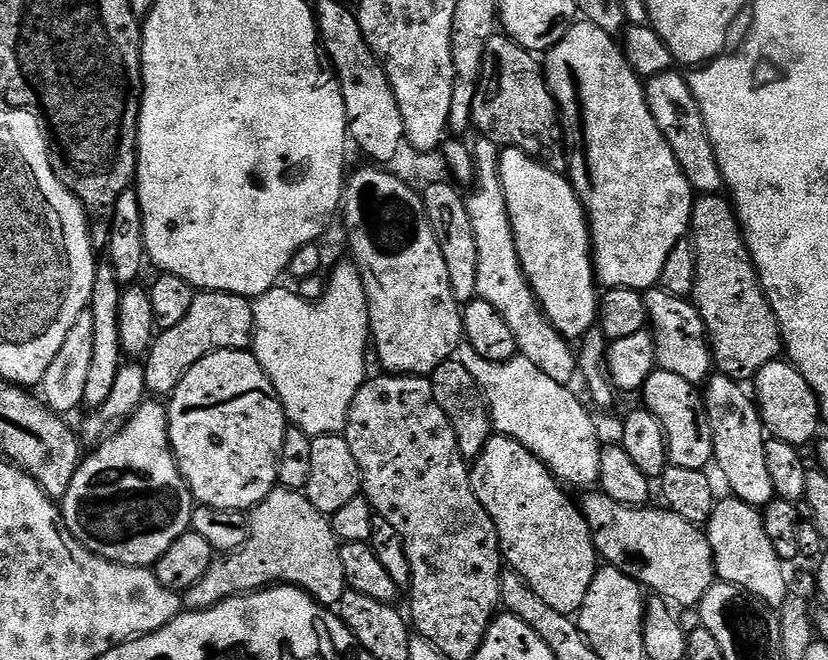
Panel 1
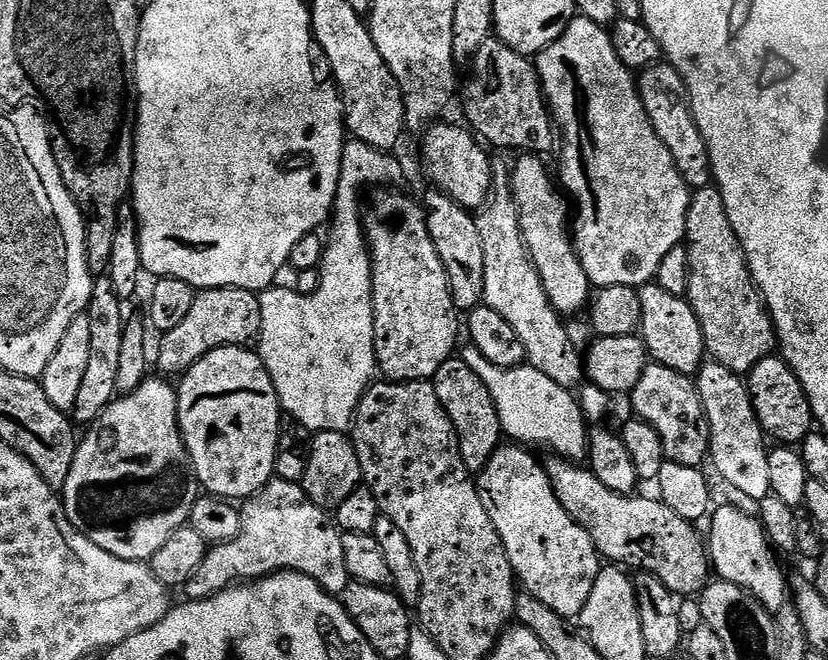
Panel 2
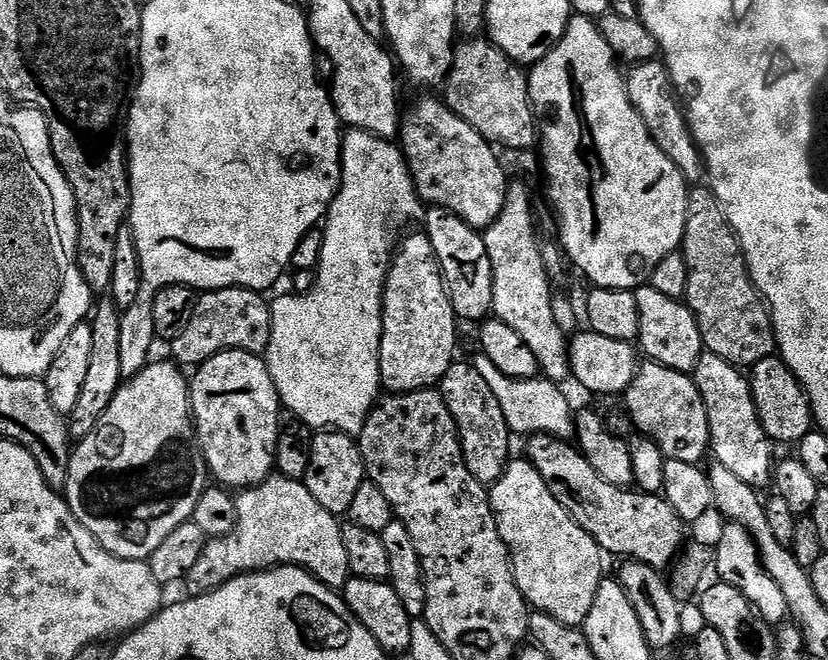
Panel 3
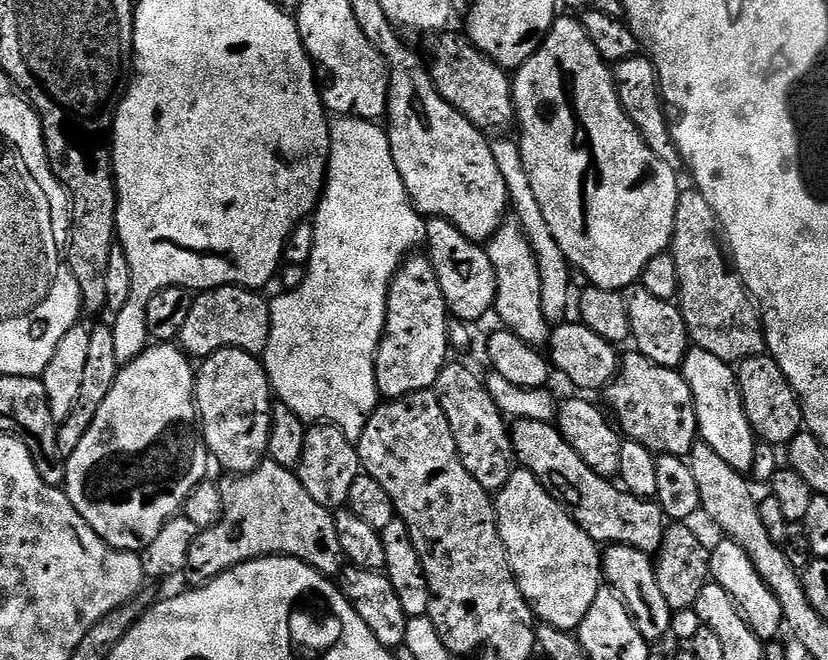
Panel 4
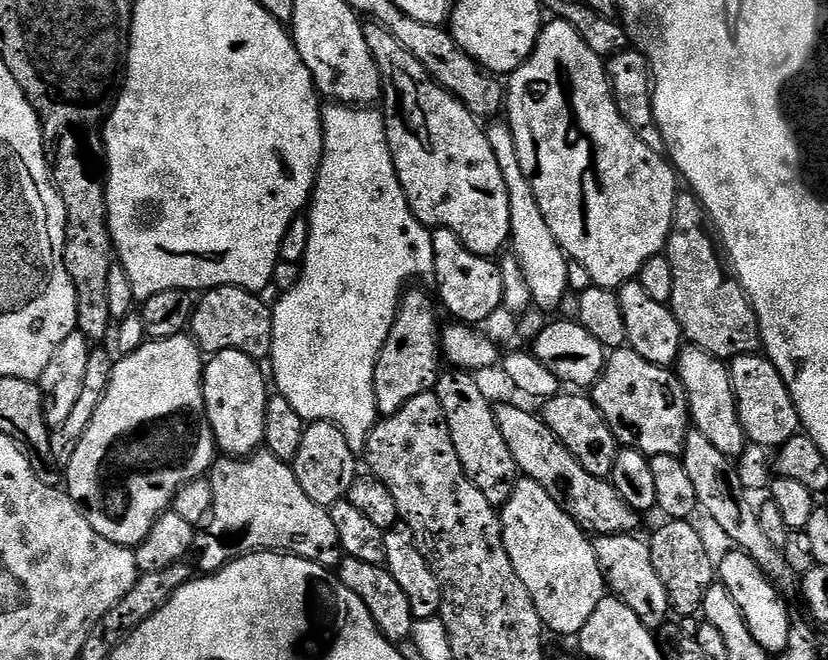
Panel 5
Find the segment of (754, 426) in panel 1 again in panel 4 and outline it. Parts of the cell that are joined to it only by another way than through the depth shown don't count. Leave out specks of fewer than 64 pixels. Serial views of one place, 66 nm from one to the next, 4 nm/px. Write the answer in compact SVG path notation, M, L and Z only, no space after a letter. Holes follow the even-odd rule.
M692 346L684 359L682 375L694 398L699 439L708 444L714 454L719 454L735 472L748 474L756 464L758 437L746 418L737 369L722 358L710 354L710 350Z

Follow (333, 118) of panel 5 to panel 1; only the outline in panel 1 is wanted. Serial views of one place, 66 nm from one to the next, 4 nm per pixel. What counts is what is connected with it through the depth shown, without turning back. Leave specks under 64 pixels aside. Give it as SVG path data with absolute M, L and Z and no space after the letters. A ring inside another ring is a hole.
M352 262L338 265L332 276L330 274L323 299L315 302L304 300L296 290L287 292L283 286L274 287L266 294L255 297L252 313L256 329L252 332L250 351L262 366L262 370L266 370L276 391L276 397L284 404L284 415L295 427L311 437L343 433L344 427L348 425L354 394L358 394L369 375L368 299L360 269Z

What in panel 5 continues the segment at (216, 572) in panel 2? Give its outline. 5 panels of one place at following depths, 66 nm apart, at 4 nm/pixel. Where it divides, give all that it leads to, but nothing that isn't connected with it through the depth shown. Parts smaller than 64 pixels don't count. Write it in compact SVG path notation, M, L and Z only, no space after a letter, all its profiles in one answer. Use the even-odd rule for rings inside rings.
M267 450L243 458L220 458L210 469L210 479L214 486L212 515L197 531L190 553L201 573L217 572L242 554L265 550L301 556L329 570L339 565L342 549L332 513L298 486L289 461L274 458Z

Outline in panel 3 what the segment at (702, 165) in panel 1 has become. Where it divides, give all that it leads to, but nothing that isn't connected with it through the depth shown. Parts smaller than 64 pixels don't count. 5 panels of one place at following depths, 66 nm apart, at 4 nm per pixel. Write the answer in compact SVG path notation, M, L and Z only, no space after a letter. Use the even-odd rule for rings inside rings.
M655 59L631 65L624 76L624 86L638 118L642 120L650 138L662 150L662 154L666 154L666 158L674 162L677 170L684 175L685 181L693 182L692 180L698 179L699 176L701 179L702 157L692 138L692 131L678 103L677 93L673 89L672 80L668 77L668 70L663 63Z

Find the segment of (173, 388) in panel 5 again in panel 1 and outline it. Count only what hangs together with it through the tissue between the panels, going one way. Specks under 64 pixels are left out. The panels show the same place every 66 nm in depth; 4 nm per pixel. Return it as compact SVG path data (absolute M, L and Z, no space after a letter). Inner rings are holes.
M152 403L156 404L141 404L122 426L99 441L93 447L96 449L81 459L74 482L70 482L70 490L66 490L62 501L64 524L70 534L74 534L74 538L91 552L97 552L116 564L155 566L158 558L162 558L162 554L166 554L178 537L192 526L194 501L172 452L168 437L168 409L163 403Z

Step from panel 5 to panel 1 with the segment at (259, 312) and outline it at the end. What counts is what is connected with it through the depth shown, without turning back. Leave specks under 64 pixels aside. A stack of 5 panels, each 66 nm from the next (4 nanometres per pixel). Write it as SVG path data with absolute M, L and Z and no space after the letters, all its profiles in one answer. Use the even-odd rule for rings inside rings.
M197 291L186 318L182 318L178 326L163 329L153 339L152 347L146 353L143 366L148 392L156 395L153 396L156 398L171 397L178 382L182 382L182 378L190 370L190 366L197 364L208 353L223 348L251 349L252 332L256 329L252 305L253 301L249 297L235 296L232 292Z

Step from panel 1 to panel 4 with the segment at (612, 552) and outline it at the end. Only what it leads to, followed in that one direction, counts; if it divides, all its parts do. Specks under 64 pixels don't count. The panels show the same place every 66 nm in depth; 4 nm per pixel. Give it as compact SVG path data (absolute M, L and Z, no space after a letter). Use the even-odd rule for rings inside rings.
M518 420L511 425L512 451L524 468L572 515L580 529L600 546L630 548L633 552L656 554L663 542L666 517L659 504L639 500L612 480L603 480L562 438L555 423L545 420Z

